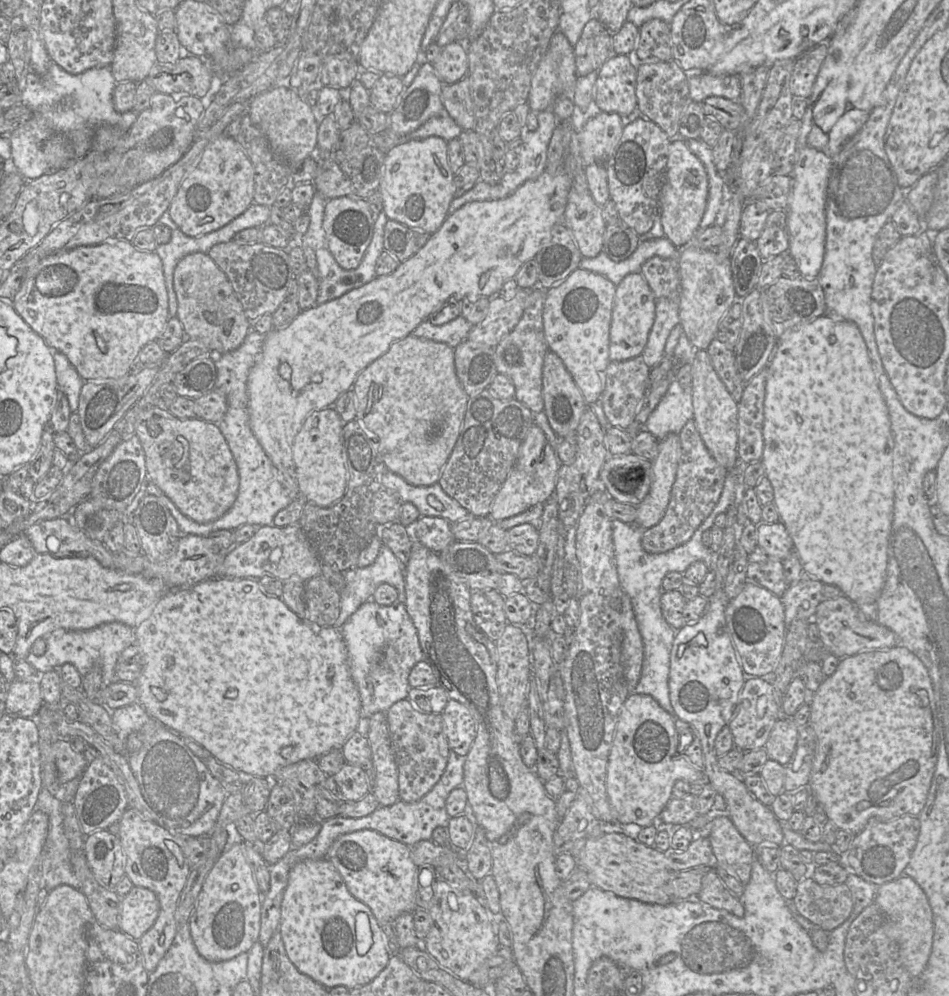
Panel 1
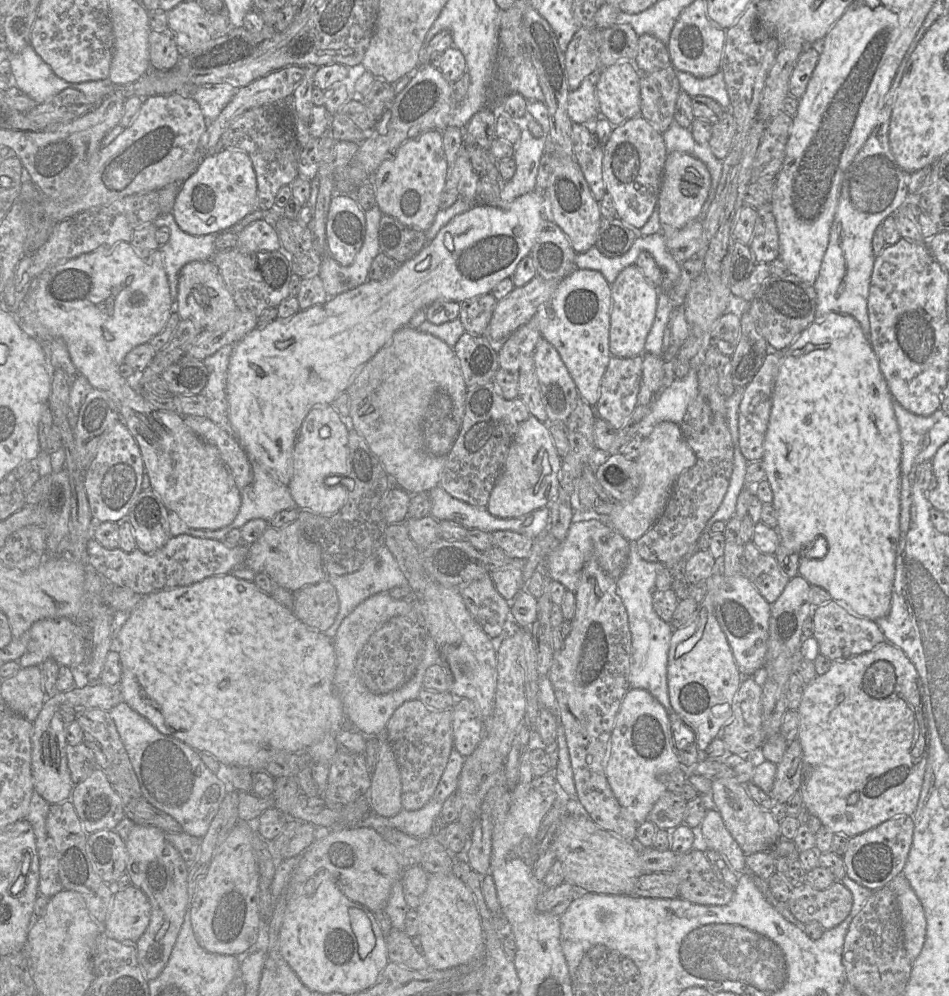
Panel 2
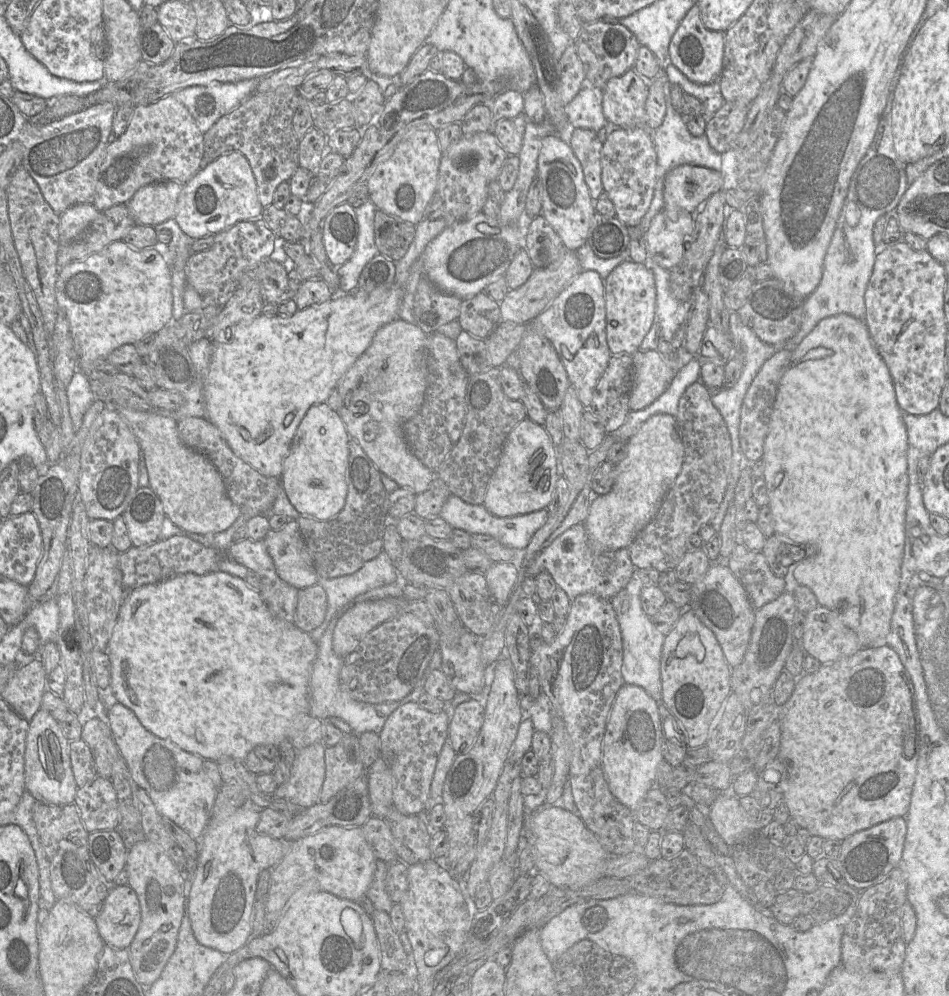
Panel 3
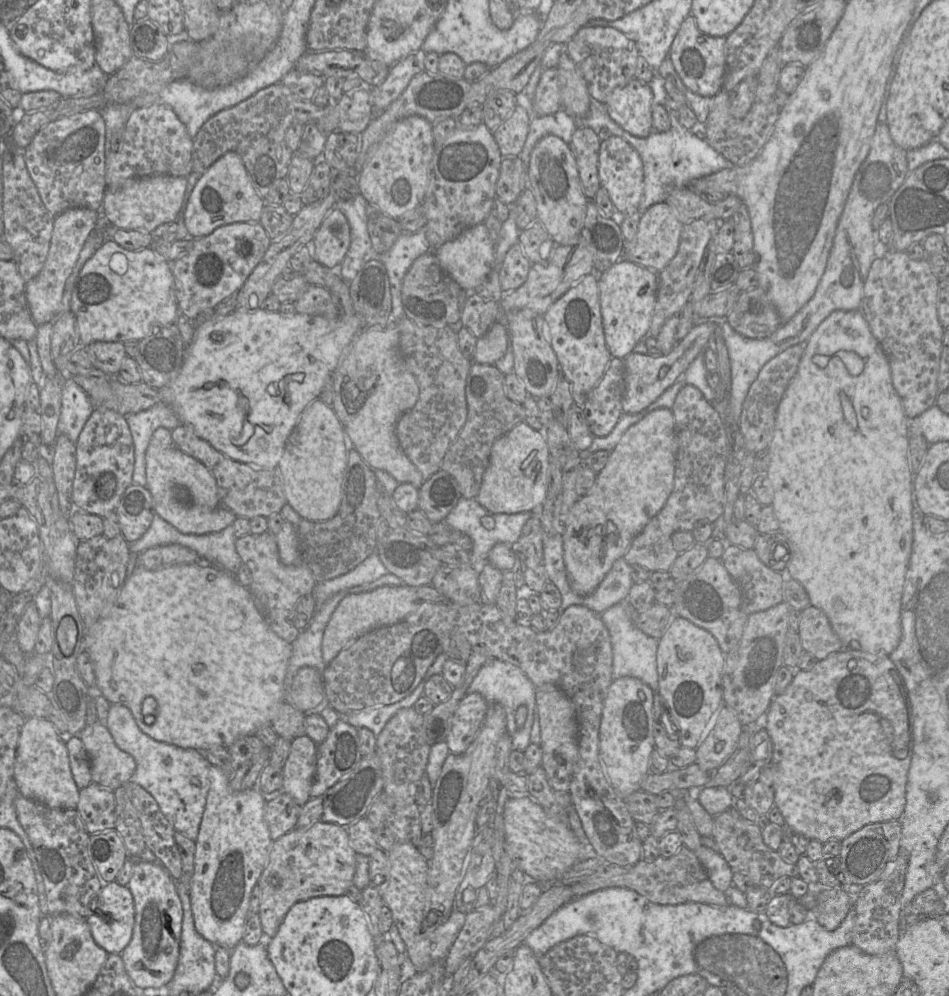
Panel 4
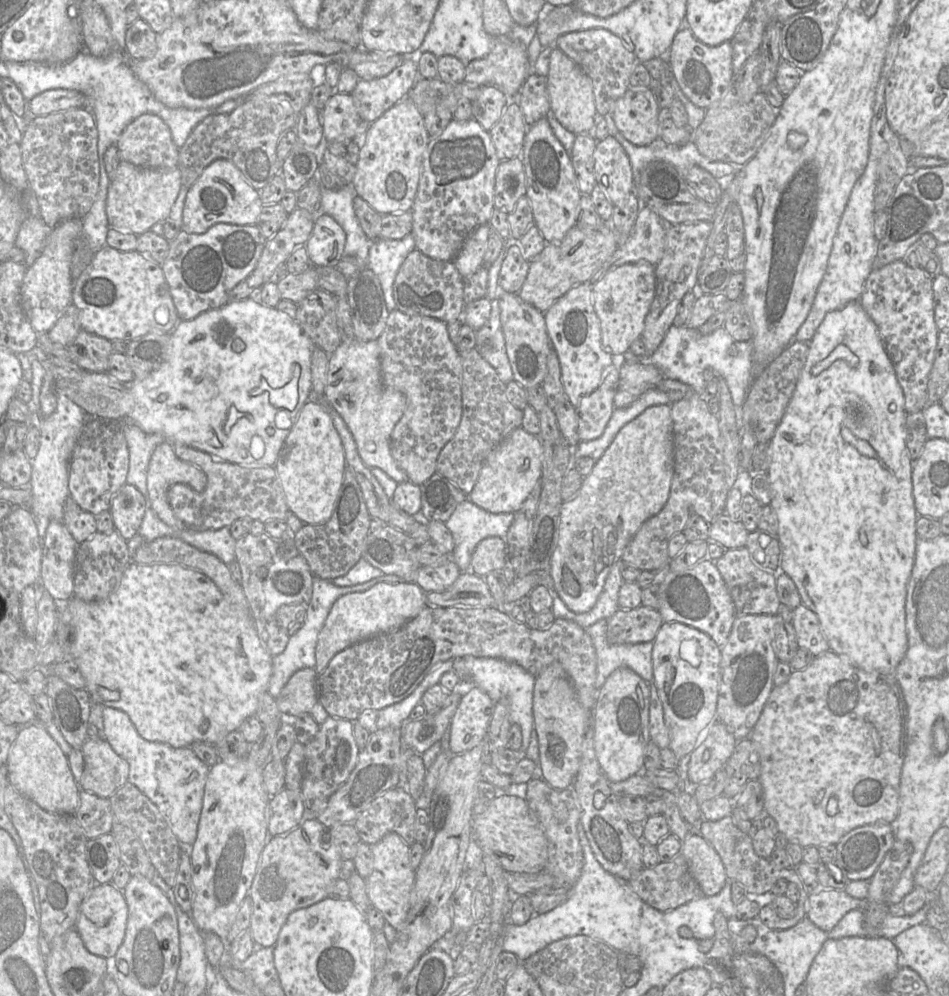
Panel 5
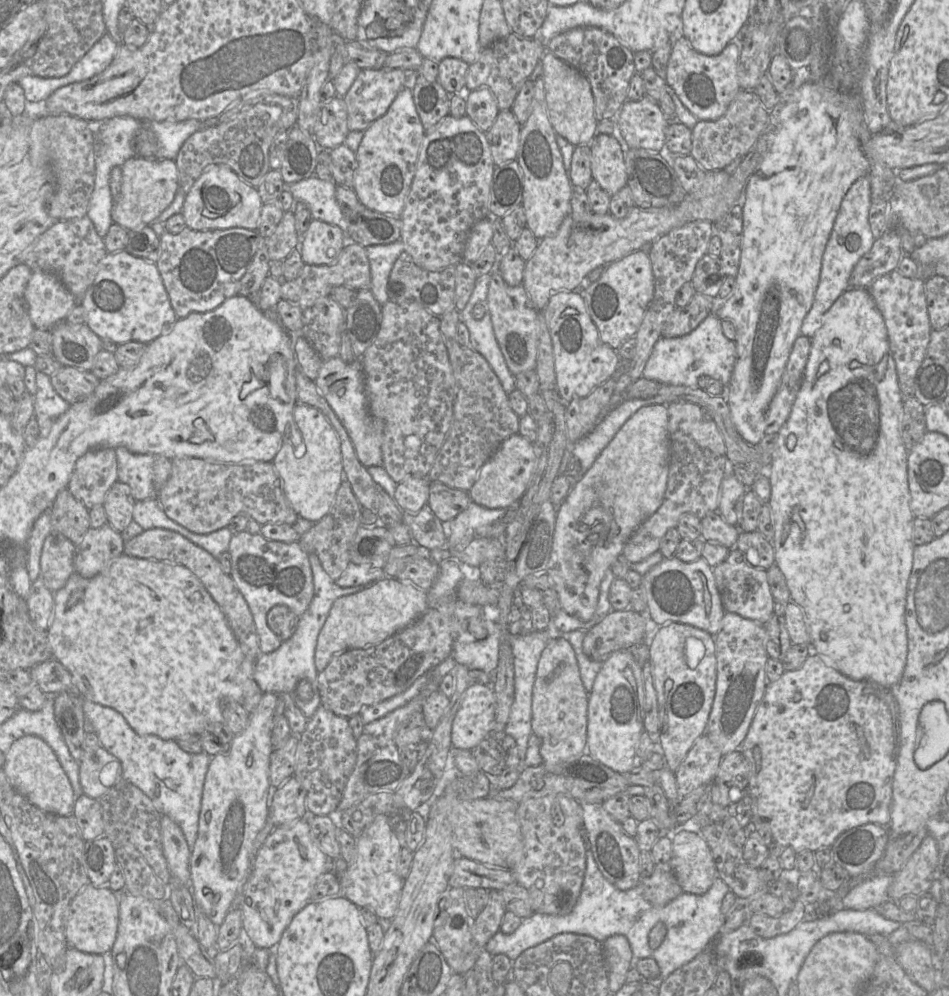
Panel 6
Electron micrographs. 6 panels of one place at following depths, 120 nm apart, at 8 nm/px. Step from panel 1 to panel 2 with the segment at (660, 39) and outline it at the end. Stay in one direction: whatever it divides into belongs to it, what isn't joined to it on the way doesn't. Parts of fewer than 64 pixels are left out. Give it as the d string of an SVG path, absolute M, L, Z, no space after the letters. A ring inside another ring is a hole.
M644 34L638 37L638 50L634 62L640 72L640 77L643 74L650 74L671 65L671 58L667 45L652 35Z

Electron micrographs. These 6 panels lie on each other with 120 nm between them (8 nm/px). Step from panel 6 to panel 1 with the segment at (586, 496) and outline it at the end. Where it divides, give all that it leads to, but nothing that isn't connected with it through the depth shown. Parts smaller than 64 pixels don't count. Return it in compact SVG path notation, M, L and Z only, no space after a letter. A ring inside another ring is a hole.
M671 433L665 438L661 439L658 447L658 456L652 462L653 480L647 496L643 501L637 505L636 525L641 528L649 529L658 524L663 518L668 504L670 502L670 495L673 483L676 479L678 462L680 458L681 442L678 434Z

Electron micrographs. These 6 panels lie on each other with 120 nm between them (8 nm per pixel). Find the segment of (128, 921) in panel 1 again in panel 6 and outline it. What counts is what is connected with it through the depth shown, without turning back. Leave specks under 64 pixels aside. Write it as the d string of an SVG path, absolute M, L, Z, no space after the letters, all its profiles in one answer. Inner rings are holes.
M87 884L71 900L65 914L64 927L68 947L89 954L110 952L116 941L119 923L119 895L108 886Z

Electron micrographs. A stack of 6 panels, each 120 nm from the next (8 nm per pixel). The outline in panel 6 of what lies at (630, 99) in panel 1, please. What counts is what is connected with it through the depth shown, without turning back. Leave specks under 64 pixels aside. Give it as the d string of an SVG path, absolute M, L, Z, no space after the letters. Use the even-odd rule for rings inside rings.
M648 96L639 101L627 100L617 114L618 126L622 137L630 148L646 149L660 152L666 148L666 128L671 120L668 119L659 104Z

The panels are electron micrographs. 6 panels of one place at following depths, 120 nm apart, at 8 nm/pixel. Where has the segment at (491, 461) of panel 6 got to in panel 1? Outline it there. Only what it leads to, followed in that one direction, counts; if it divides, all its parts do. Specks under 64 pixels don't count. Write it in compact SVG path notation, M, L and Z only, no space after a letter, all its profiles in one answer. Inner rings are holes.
M535 423L529 428L519 448L515 465L509 472L492 503L489 517L501 521L518 515L555 494L556 477L561 463L544 432Z

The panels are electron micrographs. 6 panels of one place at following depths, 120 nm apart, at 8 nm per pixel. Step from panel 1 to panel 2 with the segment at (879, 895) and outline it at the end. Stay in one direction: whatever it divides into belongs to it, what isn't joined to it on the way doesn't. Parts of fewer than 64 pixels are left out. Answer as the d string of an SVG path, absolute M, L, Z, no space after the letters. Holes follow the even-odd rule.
M902 873L895 876L887 885L896 895L901 915L904 948L908 958L913 962L920 954L926 936L923 906Z

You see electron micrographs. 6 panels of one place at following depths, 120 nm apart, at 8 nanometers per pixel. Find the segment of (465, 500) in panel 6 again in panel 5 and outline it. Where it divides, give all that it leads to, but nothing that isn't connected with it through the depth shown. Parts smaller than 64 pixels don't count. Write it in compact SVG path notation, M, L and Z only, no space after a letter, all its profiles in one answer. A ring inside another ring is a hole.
M434 473L421 487L421 513L423 521L446 522L455 508L467 498L447 478Z

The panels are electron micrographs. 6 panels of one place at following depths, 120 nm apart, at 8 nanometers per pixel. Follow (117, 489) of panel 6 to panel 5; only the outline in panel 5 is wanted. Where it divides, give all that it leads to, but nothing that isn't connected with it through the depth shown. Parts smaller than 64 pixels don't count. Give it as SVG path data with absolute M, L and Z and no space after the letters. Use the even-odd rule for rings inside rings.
M126 483L116 492L110 511L115 529L125 540L139 534L148 506L147 498L133 485Z

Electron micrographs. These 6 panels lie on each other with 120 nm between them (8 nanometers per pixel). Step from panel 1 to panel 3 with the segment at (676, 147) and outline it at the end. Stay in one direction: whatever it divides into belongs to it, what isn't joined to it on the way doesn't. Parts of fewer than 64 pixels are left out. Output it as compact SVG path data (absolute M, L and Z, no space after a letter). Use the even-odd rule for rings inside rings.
M690 164L677 166L663 180L663 211L672 221L678 220L681 211L695 214L702 203L726 186L719 171Z

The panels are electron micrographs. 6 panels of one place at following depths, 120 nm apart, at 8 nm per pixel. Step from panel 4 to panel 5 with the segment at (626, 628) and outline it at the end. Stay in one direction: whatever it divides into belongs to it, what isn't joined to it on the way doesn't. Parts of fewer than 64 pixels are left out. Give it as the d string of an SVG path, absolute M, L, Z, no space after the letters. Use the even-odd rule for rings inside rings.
M602 619L585 629L591 636L597 655L595 686L600 689L607 677L617 668L627 667L647 683L653 681L653 642L612 645L607 642L607 620Z

